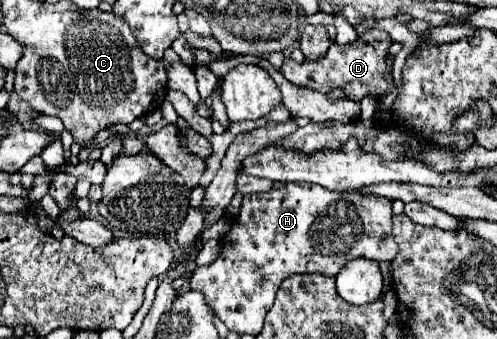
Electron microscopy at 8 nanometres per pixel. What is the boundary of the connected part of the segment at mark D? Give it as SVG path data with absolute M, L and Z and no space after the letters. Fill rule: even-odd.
M372 29L372 31L366 31L364 35L360 35L354 45L340 47L340 45L332 43L328 53L322 57L322 61L306 59L302 63L296 63L296 61L288 59L282 65L282 75L288 81L292 81L294 85L304 85L304 87L310 87L320 93L326 93L326 89L342 87L342 89L346 89L346 95L352 101L360 101L364 95L380 97L392 89L392 75L390 75L390 71L386 71L386 61L384 61L390 43L392 43L392 39L388 33Z

